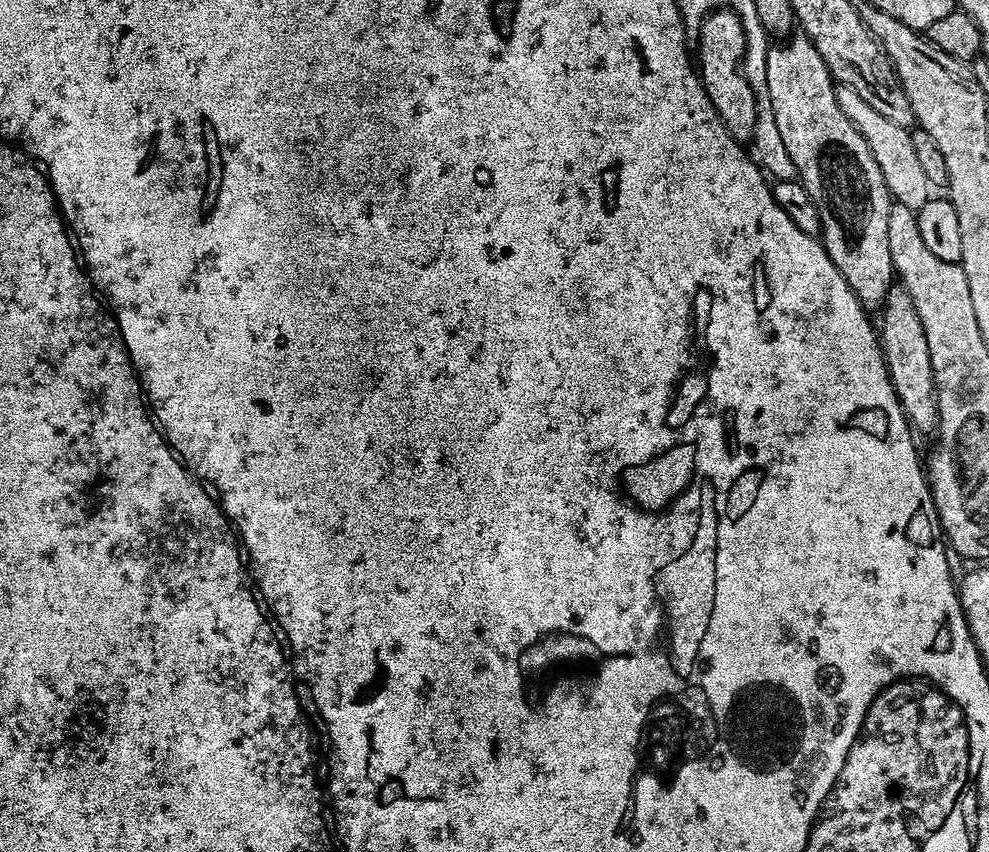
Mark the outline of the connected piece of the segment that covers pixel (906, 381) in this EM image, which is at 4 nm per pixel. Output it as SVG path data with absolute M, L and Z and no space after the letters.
M893 285L886 294L880 314L880 347L884 350L890 382L894 386L896 397L900 399L904 417L917 433L935 433L940 423L940 415L934 366L930 366L930 345L926 342L926 330L922 330L922 318L918 318L918 310L914 310L914 298L910 298L910 294L901 285Z

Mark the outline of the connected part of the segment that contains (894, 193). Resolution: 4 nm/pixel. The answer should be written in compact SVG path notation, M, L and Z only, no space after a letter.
M840 86L837 87L836 97L838 106L842 106L842 114L850 118L858 130L866 138L866 146L870 146L870 154L874 154L874 162L878 162L878 170L882 170L882 178L888 187L889 197L895 203L917 210L930 199L930 185L922 166L918 162L912 132L898 126L898 122L890 122L883 114L878 114L874 106L868 105L854 90Z

